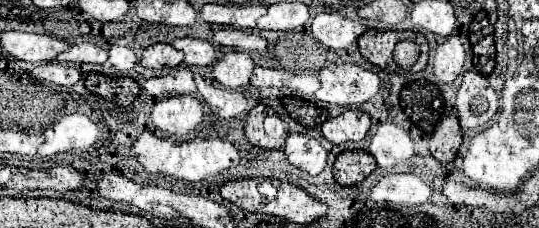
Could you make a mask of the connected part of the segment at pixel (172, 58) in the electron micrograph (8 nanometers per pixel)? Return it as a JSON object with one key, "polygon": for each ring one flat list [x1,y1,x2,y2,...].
{"polygon":[[153,44,145,48,141,56,141,66,153,68,153,70,167,70,175,68,183,62,183,54,175,50,171,44]]}

